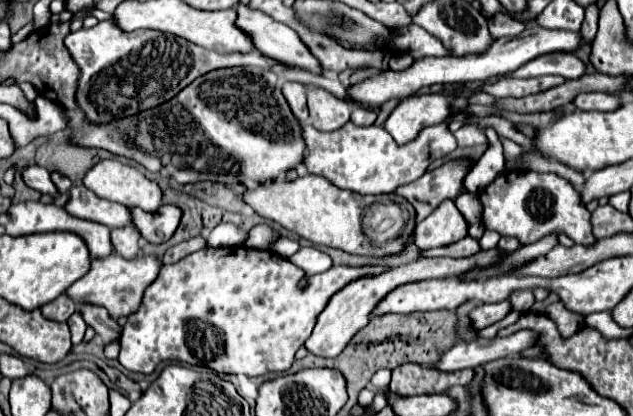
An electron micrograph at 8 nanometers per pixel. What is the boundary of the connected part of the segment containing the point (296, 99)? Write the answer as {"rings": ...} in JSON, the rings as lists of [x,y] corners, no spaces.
{"rings":[[[291,81],[291,83],[283,85],[283,95],[285,95],[285,99],[287,99],[287,103],[289,103],[289,107],[295,113],[295,117],[297,117],[299,123],[305,123],[309,119],[305,93],[307,93],[307,87],[301,85],[301,83]]]}

